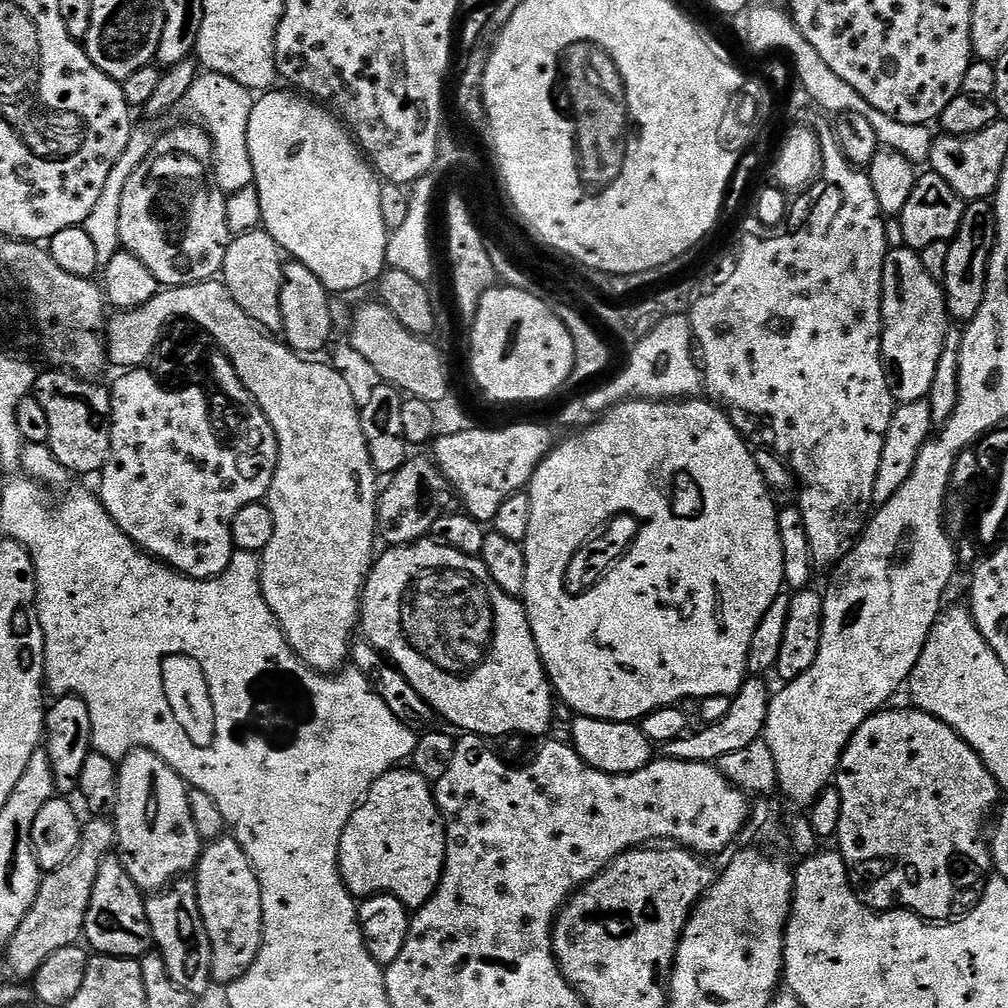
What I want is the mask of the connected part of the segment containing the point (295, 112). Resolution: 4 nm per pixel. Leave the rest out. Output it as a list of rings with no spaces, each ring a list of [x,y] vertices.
[[[269,90],[253,103],[250,114],[250,126],[248,127],[248,149],[250,150],[250,162],[254,166],[254,186],[258,190],[258,198],[262,202],[262,228],[269,232],[278,242],[281,253],[288,252],[295,263],[306,266],[318,282],[328,289],[329,293],[352,292],[355,288],[364,288],[367,284],[375,285],[380,279],[380,275],[386,270],[388,262],[388,238],[389,231],[386,222],[382,222],[382,194],[380,186],[381,177],[374,171],[371,163],[360,151],[355,139],[350,135],[347,127],[331,111],[325,110],[319,103],[305,98],[300,94],[288,92],[276,92]]]

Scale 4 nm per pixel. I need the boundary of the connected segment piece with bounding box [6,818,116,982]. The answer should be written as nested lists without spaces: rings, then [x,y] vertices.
[[[92,818],[89,824],[87,821],[81,827],[80,841],[74,854],[70,854],[70,858],[66,858],[66,862],[62,862],[62,866],[58,866],[41,879],[38,898],[34,898],[34,906],[30,906],[30,910],[22,918],[18,928],[14,930],[14,936],[10,938],[6,949],[8,968],[16,975],[13,977],[17,981],[31,981],[32,977],[38,974],[38,966],[42,966],[42,962],[46,962],[46,958],[50,958],[50,954],[54,954],[54,950],[62,950],[66,946],[77,943],[83,937],[84,919],[86,910],[90,906],[90,894],[93,890],[94,878],[97,877],[98,866],[102,866],[104,859],[113,851],[115,842],[116,829],[113,821],[108,818]]]

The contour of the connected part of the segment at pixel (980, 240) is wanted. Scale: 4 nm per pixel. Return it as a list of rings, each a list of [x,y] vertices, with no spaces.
[[[988,200],[971,201],[964,209],[962,226],[948,246],[946,274],[942,281],[948,314],[953,321],[967,322],[978,314],[984,301],[984,288],[988,284],[988,259],[996,245],[996,214]]]

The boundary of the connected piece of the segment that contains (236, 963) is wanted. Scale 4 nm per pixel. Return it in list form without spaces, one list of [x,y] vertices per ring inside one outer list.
[[[221,834],[201,851],[194,869],[196,901],[210,938],[212,978],[218,985],[233,984],[254,962],[264,929],[262,894],[250,858],[231,834]]]

